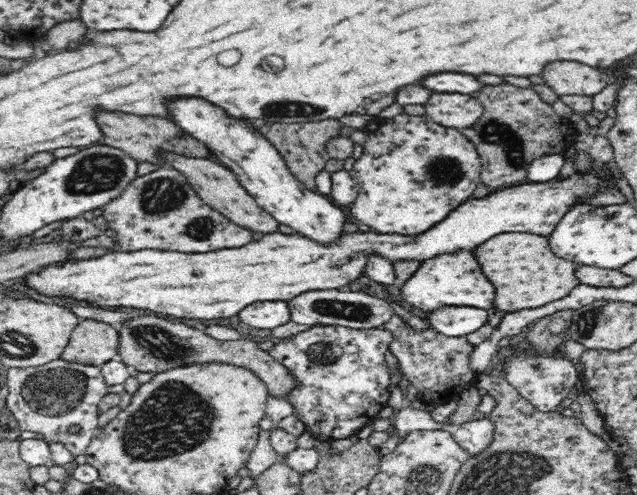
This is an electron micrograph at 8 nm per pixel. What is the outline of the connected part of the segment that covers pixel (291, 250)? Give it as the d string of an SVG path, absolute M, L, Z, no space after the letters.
M597 161L591 162L591 165L588 168L585 168L585 171L579 172L576 170L575 173L569 175L569 177L557 176L549 181L544 182L529 182L525 181L519 184L509 185L506 188L501 189L493 189L490 190L489 193L481 198L475 198L473 196L468 197L461 201L461 203L457 204L455 209L452 209L449 212L449 215L445 216L445 219L442 219L439 223L432 225L428 231L425 233L421 233L421 235L400 235L399 233L379 233L372 229L367 230L366 232L363 231L351 231L351 233L347 233L344 231L335 239L333 242L319 242L294 231L290 235L287 233L267 233L263 235L261 239L257 239L257 241L249 242L247 245L236 247L236 248L227 248L223 250L215 250L215 251L208 251L205 255L181 255L181 253L177 253L177 251L159 251L159 250L141 250L141 251L120 251L115 250L110 252L109 255L102 255L97 259L87 259L81 260L81 263L73 263L72 261L66 260L64 264L57 268L57 266L47 265L45 269L38 273L38 274L31 274L28 277L28 287L32 287L39 291L39 293L43 293L45 295L50 295L51 297L55 297L56 295L65 295L71 299L71 301L88 301L89 304L95 305L101 308L107 307L134 307L137 309L148 309L149 311L153 311L153 313L163 313L167 318L174 319L174 318L187 318L187 319L229 319L230 317L235 317L235 315L239 314L241 310L245 309L248 305L253 303L261 302L261 301L285 301L289 302L291 299L297 297L297 295L301 295L301 293L309 293L311 291L333 291L333 289L347 289L350 283L353 281L357 281L359 277L361 277L364 273L366 273L367 263L369 263L369 259L371 257L382 257L389 261L389 263L399 263L399 261L415 261L415 259L419 259L419 261L425 261L425 259L433 259L433 257L439 257L439 255L445 255L445 253L457 253L457 251L469 251L471 247L477 247L477 245L481 245L483 241L487 241L489 237L493 237L493 235L499 235L499 233L535 233L535 235L549 235L551 231L553 231L553 227L563 219L563 215L567 213L567 211L571 211L577 203L582 203L583 199L587 199L587 197L591 197L591 195L595 195L601 187L604 189L611 189L608 187L607 181L611 181L611 179L615 180L615 176L613 176L613 172L605 166L603 163L598 163Z

